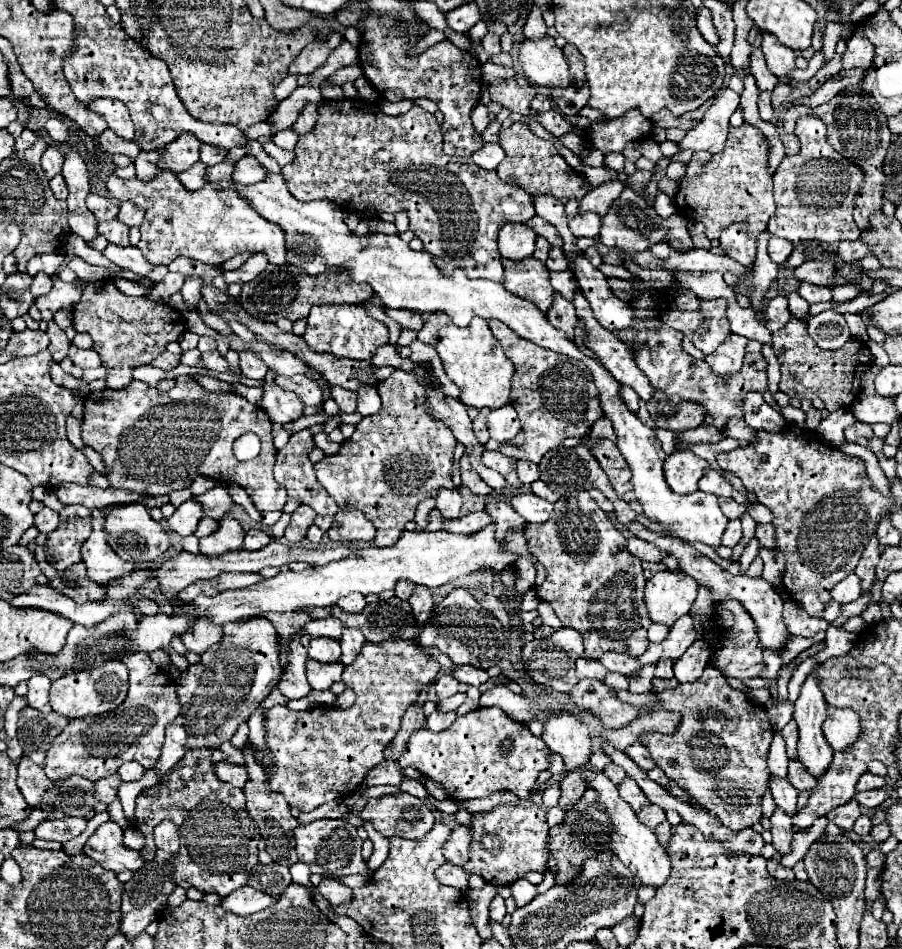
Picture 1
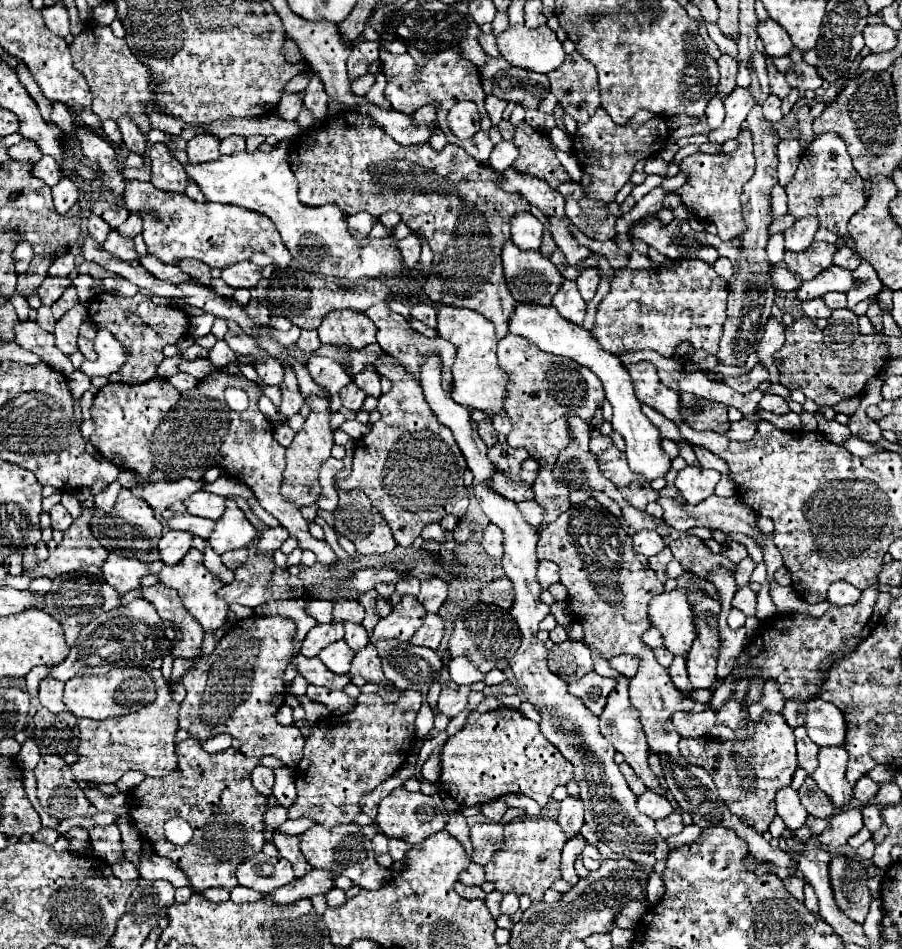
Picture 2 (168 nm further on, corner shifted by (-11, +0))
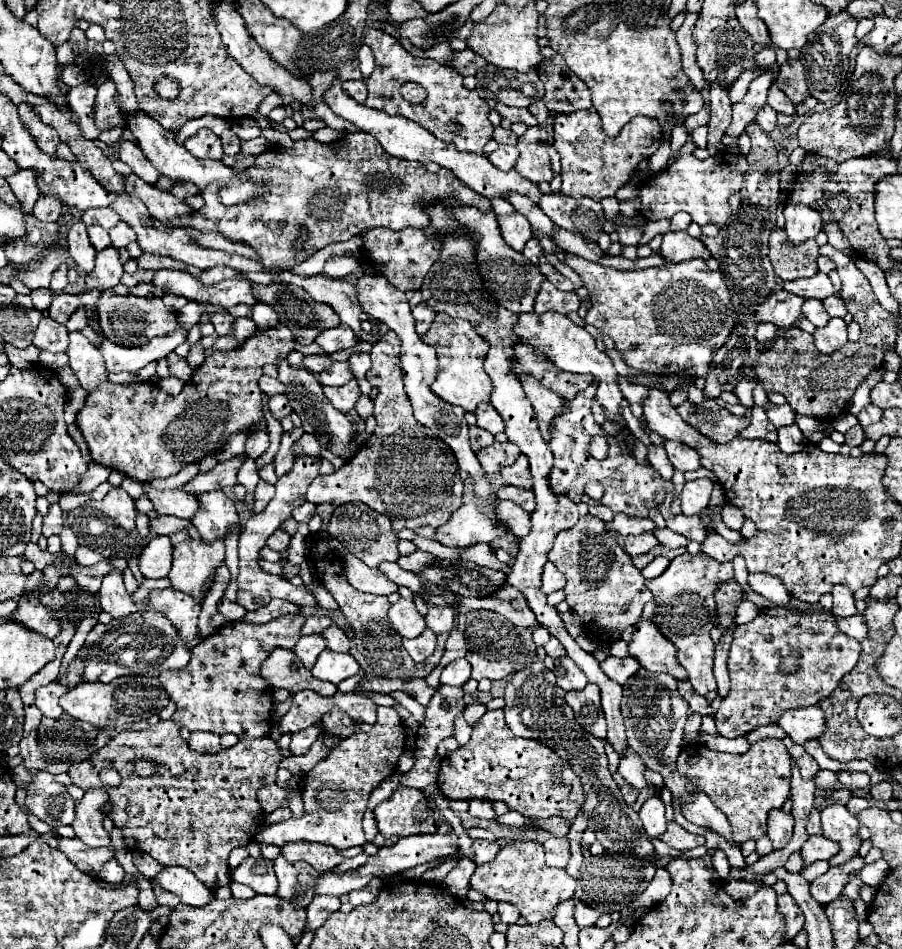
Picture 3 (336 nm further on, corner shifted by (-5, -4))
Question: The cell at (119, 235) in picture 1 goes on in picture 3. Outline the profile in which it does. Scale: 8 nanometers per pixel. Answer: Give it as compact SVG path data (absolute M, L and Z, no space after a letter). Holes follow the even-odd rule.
M105 248L97 252L95 268L85 276L85 292L91 290L107 290L115 288L123 276L123 264L119 260L119 252L115 248Z

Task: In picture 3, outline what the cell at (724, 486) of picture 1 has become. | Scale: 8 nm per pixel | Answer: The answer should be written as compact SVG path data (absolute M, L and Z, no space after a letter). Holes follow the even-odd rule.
M663 440L663 444L665 444L667 456L669 456L669 462L671 462L677 470L687 472L687 470L697 470L697 468L701 468L701 464L699 464L699 454L697 454L693 448L687 448L687 444L677 442L677 440Z

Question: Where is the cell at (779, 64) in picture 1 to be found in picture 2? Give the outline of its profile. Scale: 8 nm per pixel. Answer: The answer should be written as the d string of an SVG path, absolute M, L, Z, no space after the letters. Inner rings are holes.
M773 20L759 22L757 24L757 34L765 44L765 54L767 56L783 58L783 56L789 56L795 50L789 34L779 24L775 24Z

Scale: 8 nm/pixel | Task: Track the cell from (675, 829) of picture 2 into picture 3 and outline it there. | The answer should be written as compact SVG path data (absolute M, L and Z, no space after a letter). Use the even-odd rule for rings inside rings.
M669 822L667 832L659 836L659 840L663 840L667 846L675 848L675 850L689 850L695 846L703 846L705 838L687 832L685 828L681 828L677 822Z

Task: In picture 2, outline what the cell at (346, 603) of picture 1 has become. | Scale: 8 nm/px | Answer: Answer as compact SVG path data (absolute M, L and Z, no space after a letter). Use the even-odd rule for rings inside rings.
M341 600L333 608L335 622L357 622L361 624L365 618L365 608L357 600Z

